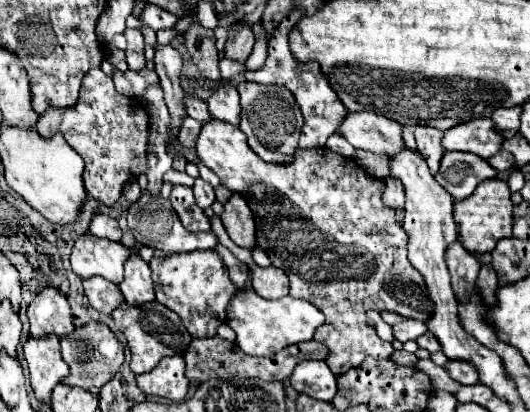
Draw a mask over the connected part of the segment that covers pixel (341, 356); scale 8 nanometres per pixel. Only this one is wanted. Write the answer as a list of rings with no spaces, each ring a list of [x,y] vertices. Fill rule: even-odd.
[[[211,120],[203,126],[195,148],[201,162],[221,178],[223,186],[227,186],[231,192],[243,194],[249,200],[249,208],[257,224],[257,246],[261,246],[269,254],[271,264],[285,270],[291,280],[291,296],[309,300],[325,314],[325,324],[317,328],[315,340],[329,346],[331,354],[327,358],[327,366],[335,376],[347,372],[353,366],[359,366],[367,356],[391,358],[393,354],[391,342],[379,340],[375,328],[367,324],[367,310],[389,310],[421,322],[427,322],[431,318],[433,302],[427,296],[425,280],[407,258],[407,234],[403,230],[397,230],[403,226],[395,220],[395,210],[389,206],[385,208],[385,204],[381,202],[385,186],[381,178],[369,176],[355,160],[343,158],[329,148],[299,148],[291,164],[269,164],[257,158],[253,150],[249,150],[245,134],[239,130],[239,126],[219,120]],[[345,262],[361,262],[361,266],[355,264],[353,274],[363,274],[363,278],[339,278],[339,274],[349,274],[349,270],[345,270]]]

